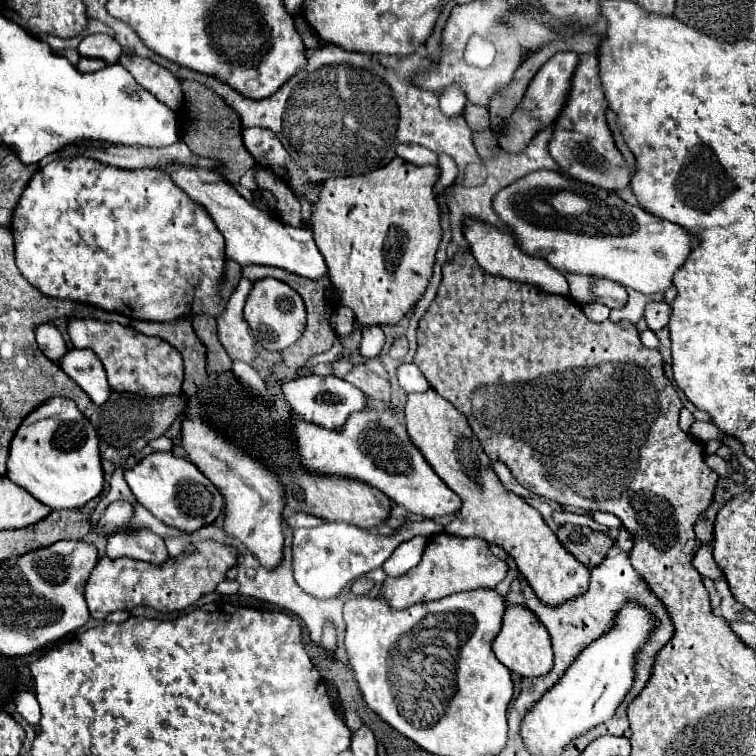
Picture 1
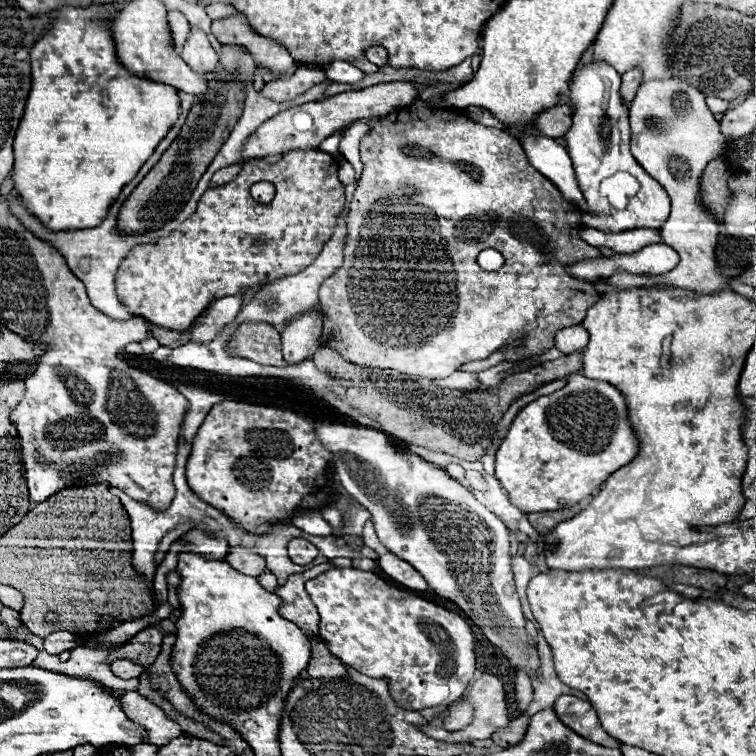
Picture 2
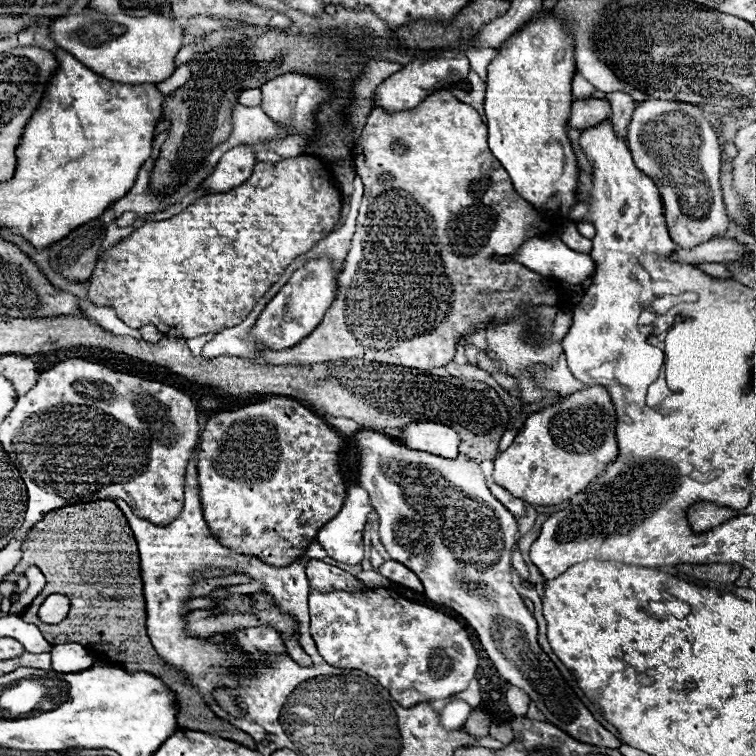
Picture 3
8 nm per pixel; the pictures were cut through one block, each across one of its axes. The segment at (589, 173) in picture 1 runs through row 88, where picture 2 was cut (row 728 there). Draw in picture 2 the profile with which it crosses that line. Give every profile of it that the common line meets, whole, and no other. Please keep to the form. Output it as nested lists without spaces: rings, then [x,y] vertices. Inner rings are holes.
[[[564,694],[564,696],[558,696],[558,700],[554,702],[554,712],[568,728],[588,738],[590,742],[596,742],[606,748],[620,748],[620,742],[604,732],[594,708],[588,702],[582,702],[576,696]]]

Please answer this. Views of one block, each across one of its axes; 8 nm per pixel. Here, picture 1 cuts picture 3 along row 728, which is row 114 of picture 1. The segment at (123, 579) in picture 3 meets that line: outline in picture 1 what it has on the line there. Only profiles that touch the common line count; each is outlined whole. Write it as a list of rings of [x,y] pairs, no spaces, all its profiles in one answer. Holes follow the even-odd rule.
[[[184,80],[182,82],[182,92],[184,92],[184,106],[186,112],[192,120],[192,124],[186,126],[184,142],[188,148],[198,154],[200,158],[214,158],[222,162],[222,174],[228,182],[236,184],[244,172],[248,172],[252,166],[256,166],[254,158],[246,150],[242,142],[242,122],[238,122],[238,114],[226,106],[226,102],[214,94],[210,88],[202,86],[200,82],[194,80]]]

